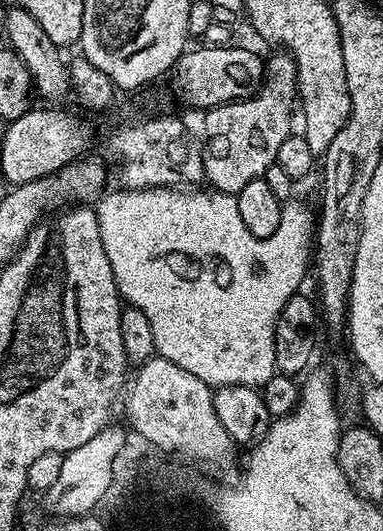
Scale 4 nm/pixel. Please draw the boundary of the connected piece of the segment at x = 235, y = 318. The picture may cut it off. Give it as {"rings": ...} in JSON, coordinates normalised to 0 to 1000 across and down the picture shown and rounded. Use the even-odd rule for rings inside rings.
{"rings":[[[402,350],[376,358],[334,358],[311,354],[303,365],[272,363],[253,380],[258,427],[264,429],[264,460],[274,460],[274,482],[285,482],[285,497],[295,497],[295,520],[311,544],[311,559],[324,571],[358,573],[379,595],[389,595],[389,618],[399,618],[399,640],[413,672],[441,678],[483,701],[504,701],[514,716],[535,725],[569,731],[577,727],[661,727],[684,731],[723,702],[718,693],[718,605],[734,580],[752,571],[762,556],[783,548],[783,539],[807,508],[822,439],[817,403],[773,377],[739,380],[734,418],[710,444],[674,448],[640,429],[629,414],[629,399],[619,399],[619,377],[611,365],[554,362],[540,354],[449,354]]]}

